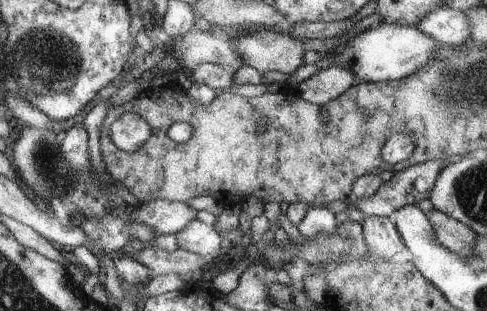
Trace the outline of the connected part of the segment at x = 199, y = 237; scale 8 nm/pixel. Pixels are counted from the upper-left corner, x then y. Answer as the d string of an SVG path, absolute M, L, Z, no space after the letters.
M199 219L188 222L186 228L182 228L174 235L178 248L213 259L222 256L222 240L219 232L212 225L204 224Z

